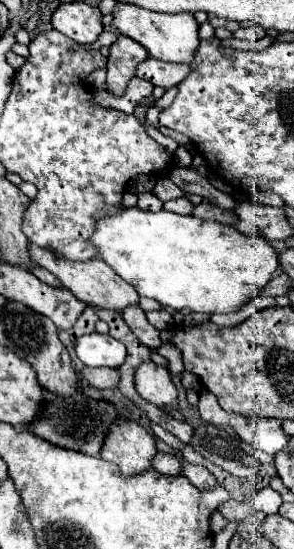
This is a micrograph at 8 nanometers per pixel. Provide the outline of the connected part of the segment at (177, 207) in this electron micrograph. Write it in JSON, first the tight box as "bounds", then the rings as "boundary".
{"bounds":[164,197,194,215],"boundary":[[[180,197],[180,199],[172,199],[172,201],[166,201],[164,203],[164,209],[166,211],[172,211],[172,213],[178,213],[178,215],[190,215],[194,205],[186,199],[186,197]]]}

